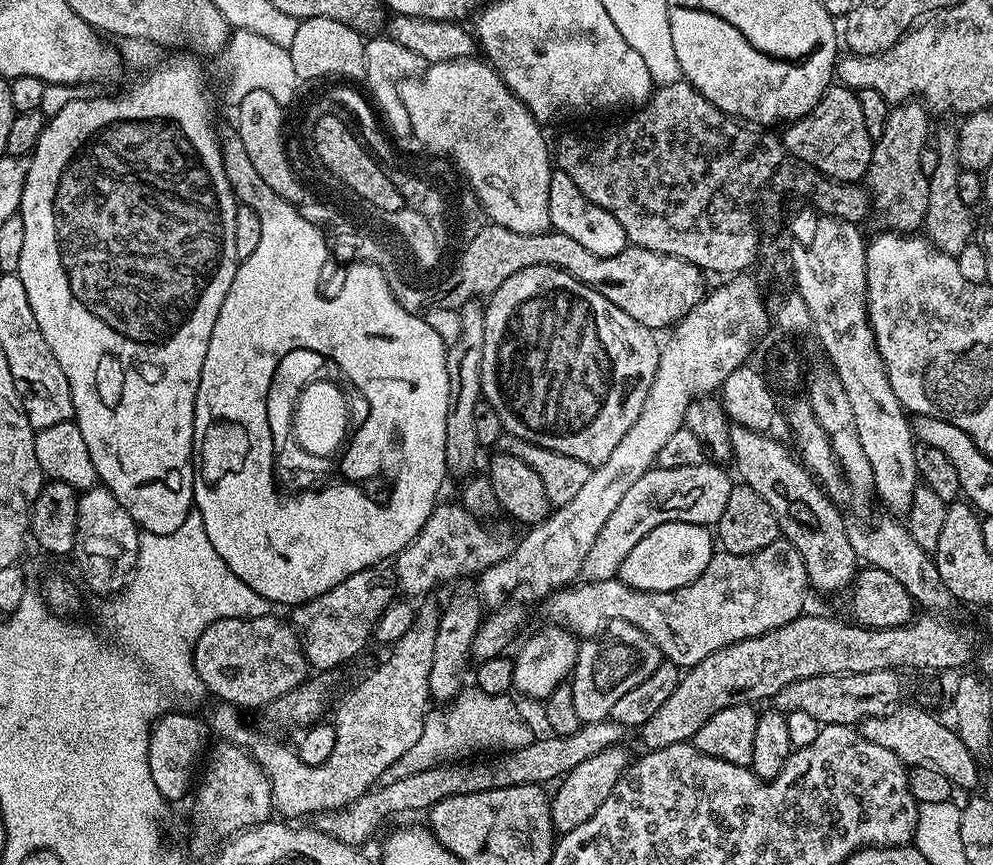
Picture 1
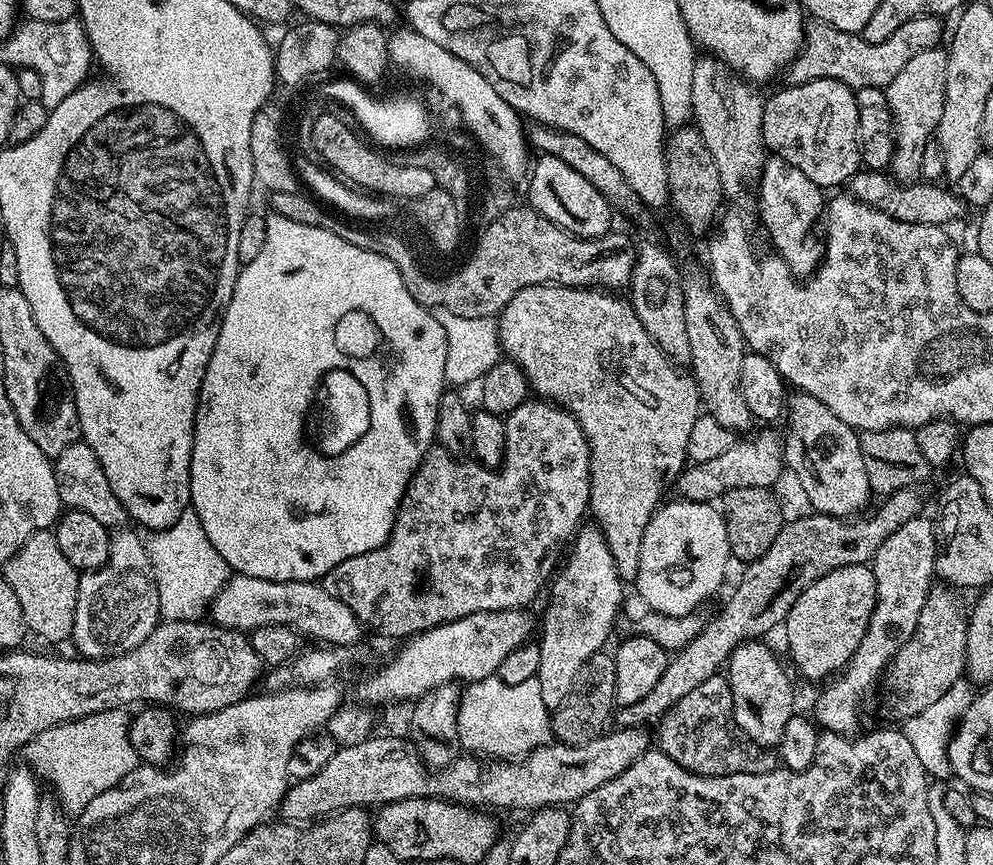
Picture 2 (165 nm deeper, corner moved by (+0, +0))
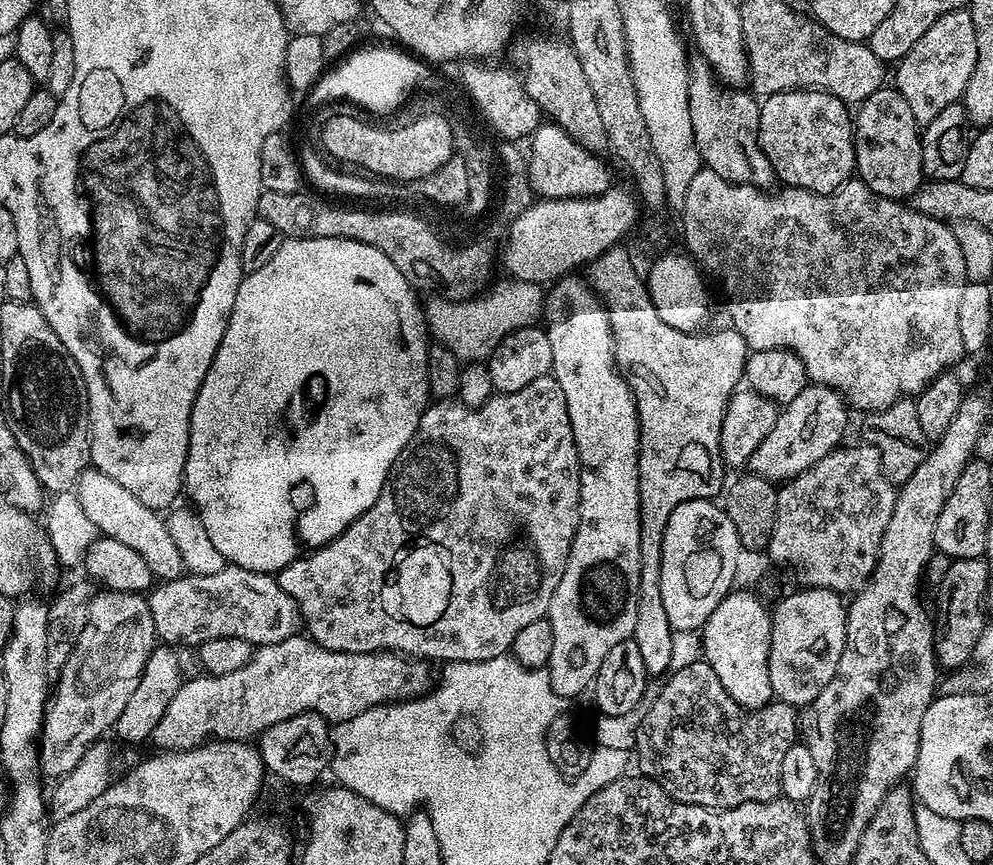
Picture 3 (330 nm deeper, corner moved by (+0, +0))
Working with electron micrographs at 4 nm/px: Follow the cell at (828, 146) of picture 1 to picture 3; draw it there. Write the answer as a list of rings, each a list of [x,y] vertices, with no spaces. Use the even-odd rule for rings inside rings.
[[[794,88],[790,92],[779,92],[773,96],[765,96],[760,100],[760,121],[758,122],[758,138],[760,148],[766,154],[772,169],[776,171],[776,179],[781,185],[789,188],[804,188],[807,192],[832,192],[838,186],[842,186],[844,181],[849,179],[856,170],[856,143],[852,141],[852,129],[854,127],[853,117],[850,115],[849,105],[833,96],[830,92],[825,92],[818,88]]]

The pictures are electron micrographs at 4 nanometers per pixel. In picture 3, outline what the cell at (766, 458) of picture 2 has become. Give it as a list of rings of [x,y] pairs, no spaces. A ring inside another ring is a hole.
[[[809,383],[808,387],[794,398],[794,402],[779,409],[774,430],[762,438],[762,446],[754,450],[748,459],[746,468],[751,475],[761,476],[773,482],[793,480],[802,474],[814,462],[826,458],[826,454],[835,452],[841,447],[844,431],[848,428],[846,401],[839,392],[821,384]],[[845,408],[845,409],[844,409]]]

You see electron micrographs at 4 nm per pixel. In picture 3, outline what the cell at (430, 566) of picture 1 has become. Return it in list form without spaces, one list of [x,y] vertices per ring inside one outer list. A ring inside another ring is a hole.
[[[549,374],[538,378],[538,382],[530,382],[530,386],[526,386],[523,390],[514,390],[513,392],[502,392],[491,396],[486,403],[480,408],[467,408],[459,402],[432,402],[427,405],[422,414],[422,418],[418,422],[418,426],[414,430],[414,434],[410,438],[410,442],[405,446],[400,458],[394,462],[392,472],[388,475],[382,491],[379,492],[378,498],[375,500],[374,506],[368,511],[364,511],[354,523],[348,527],[342,535],[337,536],[332,542],[324,544],[323,547],[309,551],[304,555],[296,558],[296,560],[286,565],[282,571],[276,574],[277,580],[284,592],[288,596],[294,598],[296,604],[300,608],[301,619],[303,620],[305,629],[309,637],[320,644],[323,648],[336,650],[344,653],[370,653],[379,651],[390,651],[394,654],[401,654],[408,658],[416,660],[440,660],[439,662],[459,662],[461,664],[481,664],[484,660],[490,658],[498,658],[505,655],[511,649],[512,643],[520,630],[525,629],[530,622],[538,622],[545,619],[548,614],[548,607],[552,601],[554,590],[558,586],[558,582],[562,578],[562,574],[566,570],[566,562],[570,554],[570,546],[574,542],[574,534],[578,530],[578,522],[580,521],[580,458],[576,443],[574,442],[574,434],[570,426],[570,414],[568,413],[568,403],[566,402],[566,394],[562,394],[562,386],[558,386],[555,376]]]

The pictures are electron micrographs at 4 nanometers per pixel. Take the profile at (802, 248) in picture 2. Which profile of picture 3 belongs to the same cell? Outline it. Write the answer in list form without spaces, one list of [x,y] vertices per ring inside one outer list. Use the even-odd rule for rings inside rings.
[[[702,58],[691,61],[688,70],[690,126],[694,126],[694,144],[700,151],[703,167],[714,170],[735,184],[750,184],[768,190],[777,183],[776,171],[760,148],[758,122],[760,100],[751,91],[729,90],[712,75],[712,68]]]

